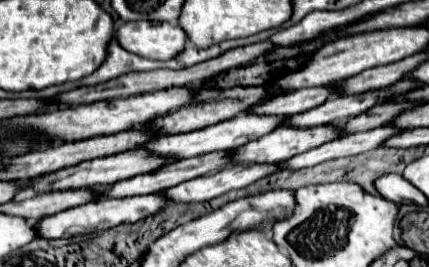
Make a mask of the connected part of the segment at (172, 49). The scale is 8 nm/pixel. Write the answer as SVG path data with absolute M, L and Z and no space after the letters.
M125 22L117 28L117 42L129 52L143 58L171 60L179 52L183 52L187 34L181 26L169 22Z

